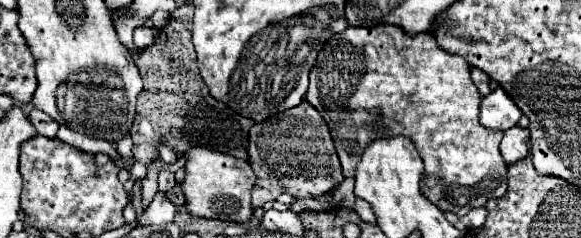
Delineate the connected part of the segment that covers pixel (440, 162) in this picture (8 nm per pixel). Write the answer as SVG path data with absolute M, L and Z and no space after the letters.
M375 25L371 29L367 27L347 27L345 33L341 35L335 35L327 41L327 45L323 45L323 51L319 53L317 57L317 63L315 63L315 69L311 71L309 75L311 83L309 83L309 91L305 95L305 99L315 107L319 109L319 113L323 115L323 119L327 121L329 129L331 129L331 135L333 135L333 141L335 141L335 147L337 147L337 155L341 159L341 167L343 167L343 173L345 177L353 177L355 173L355 165L359 163L359 157L369 141L369 133L371 133L371 123L377 121L377 117L381 115L381 119L385 121L385 125L389 127L389 135L405 135L405 137L411 137L417 145L417 151L425 163L425 179L423 179L423 193L429 201L433 201L441 211L451 211L455 215L465 215L469 213L473 207L483 207L491 197L503 197L507 193L507 163L503 161L501 153L499 153L499 141L503 137L503 131L493 131L493 129L485 129L481 123L479 123L479 103L481 103L481 93L479 89L475 87L475 83L471 81L471 67L469 63L461 57L461 55L451 55L451 53L445 53L435 37L431 37L431 33L419 33L419 35L407 35L403 29L399 29L397 25Z

